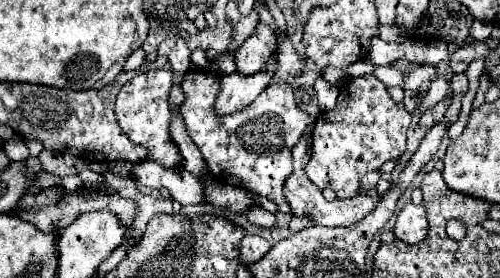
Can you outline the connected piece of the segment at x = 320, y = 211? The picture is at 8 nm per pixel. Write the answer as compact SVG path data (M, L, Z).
M303 170L299 172L293 172L285 184L285 196L291 204L291 210L293 210L293 216L309 216L313 218L315 224L321 224L321 226L353 226L355 222L361 222L363 216L371 214L371 210L375 210L375 206L379 204L379 198L373 198L369 194L357 194L353 198L347 198L347 200L341 200L341 198L335 198L331 202L327 202L321 194L321 190L307 178L307 174Z

